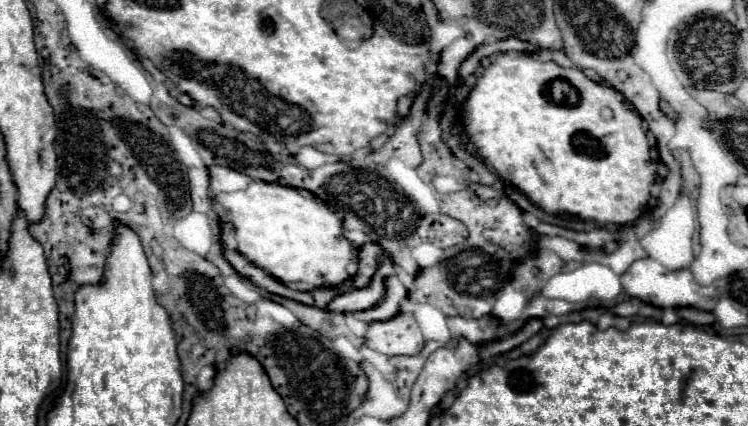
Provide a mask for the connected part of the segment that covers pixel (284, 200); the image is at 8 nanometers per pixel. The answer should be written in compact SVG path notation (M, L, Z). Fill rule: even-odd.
M252 182L246 190L232 192L232 194L216 194L216 200L226 208L228 222L236 228L238 250L244 254L252 264L264 268L268 274L278 278L282 284L290 282L306 282L310 288L324 288L324 286L340 286L342 282L352 278L352 264L358 262L358 250L344 238L344 220L342 214L316 198L304 196L294 188L280 186L280 184L262 184Z

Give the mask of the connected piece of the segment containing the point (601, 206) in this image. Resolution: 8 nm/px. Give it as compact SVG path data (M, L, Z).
M511 51L504 54L504 56L498 54L496 60L492 60L490 64L484 66L484 74L476 80L476 86L474 86L474 90L470 92L470 96L466 100L464 112L466 112L466 118L468 118L466 134L472 142L472 146L476 148L476 152L504 180L508 180L514 188L524 192L538 208L542 208L550 214L568 212L568 214L580 216L582 220L594 220L600 226L606 226L606 224L618 224L618 226L632 224L644 214L644 206L650 200L650 188L656 182L656 162L652 162L652 158L650 158L650 144L648 144L648 138L646 138L646 130L642 126L642 118L624 104L624 96L620 92L616 92L614 88L592 82L578 68L562 68L556 62L540 62L540 60L536 60L536 56Z

